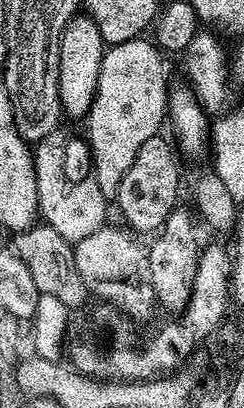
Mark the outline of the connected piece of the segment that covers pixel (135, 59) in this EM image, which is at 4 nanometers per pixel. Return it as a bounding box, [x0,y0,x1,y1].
[88,38,168,198]

